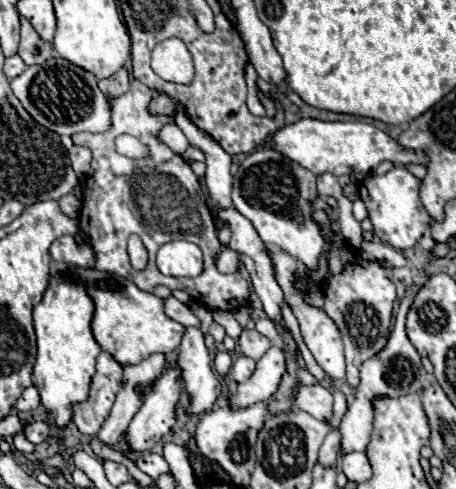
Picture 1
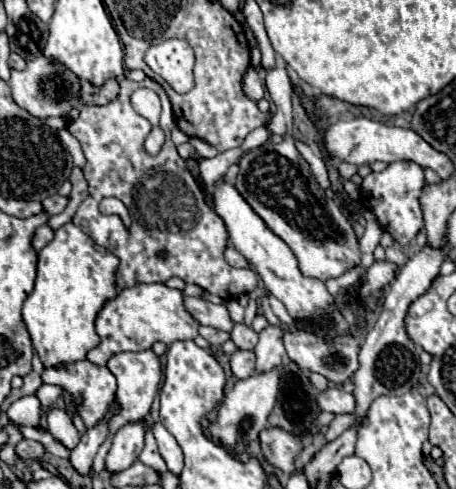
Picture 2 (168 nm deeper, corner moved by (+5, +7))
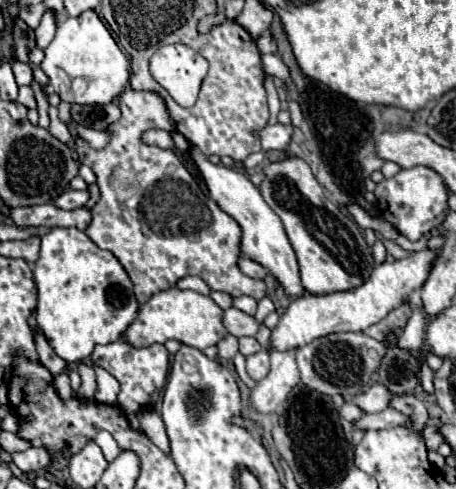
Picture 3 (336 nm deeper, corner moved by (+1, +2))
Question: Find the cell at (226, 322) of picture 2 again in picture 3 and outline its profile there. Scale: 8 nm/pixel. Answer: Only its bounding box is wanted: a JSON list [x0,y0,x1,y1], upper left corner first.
[223,308,259,338]

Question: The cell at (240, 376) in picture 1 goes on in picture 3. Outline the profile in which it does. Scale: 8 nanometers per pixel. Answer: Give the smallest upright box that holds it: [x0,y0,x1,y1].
[247,350,269,382]

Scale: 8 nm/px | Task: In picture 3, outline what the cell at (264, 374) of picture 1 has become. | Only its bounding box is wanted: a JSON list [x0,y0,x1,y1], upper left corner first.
[269,250,437,350]

